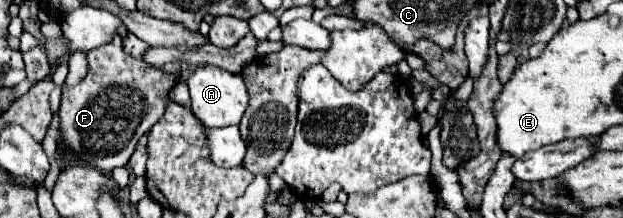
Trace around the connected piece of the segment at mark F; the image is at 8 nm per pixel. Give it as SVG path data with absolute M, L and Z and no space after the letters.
M114 37L108 45L102 45L90 53L86 53L88 61L88 73L86 77L74 85L62 89L62 101L60 101L60 121L62 121L62 153L72 151L78 153L80 159L92 167L100 167L100 171L112 171L114 167L124 167L134 153L136 143L140 137L152 129L152 125L162 117L166 103L168 103L168 91L178 83L178 75L164 73L158 67L150 67L140 59L134 59L124 53L122 49L122 37Z

